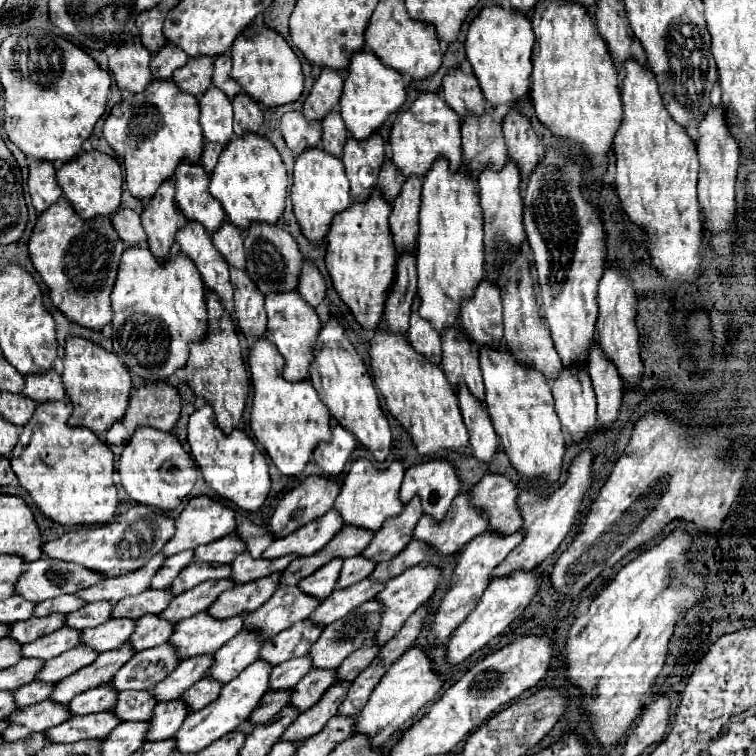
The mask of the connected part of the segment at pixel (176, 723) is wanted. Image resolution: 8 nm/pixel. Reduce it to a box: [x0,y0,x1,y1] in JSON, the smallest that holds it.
[148,700,188,740]

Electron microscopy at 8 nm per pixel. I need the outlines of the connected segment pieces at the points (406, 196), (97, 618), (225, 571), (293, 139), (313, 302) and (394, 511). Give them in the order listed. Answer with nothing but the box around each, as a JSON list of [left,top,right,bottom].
[[390,176,422,254],[64,602,112,630],[170,560,230,596],[280,112,322,154],[298,262,326,308],[334,460,404,530]]

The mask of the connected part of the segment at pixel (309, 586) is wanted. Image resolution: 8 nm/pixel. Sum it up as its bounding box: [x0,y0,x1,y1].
[298,558,342,600]

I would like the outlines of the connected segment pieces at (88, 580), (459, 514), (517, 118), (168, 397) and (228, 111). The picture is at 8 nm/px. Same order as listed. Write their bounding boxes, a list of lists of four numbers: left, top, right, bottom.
[[16,556,104,604],[414,494,488,556],[502,110,544,186],[122,382,180,434],[200,86,234,146]]

